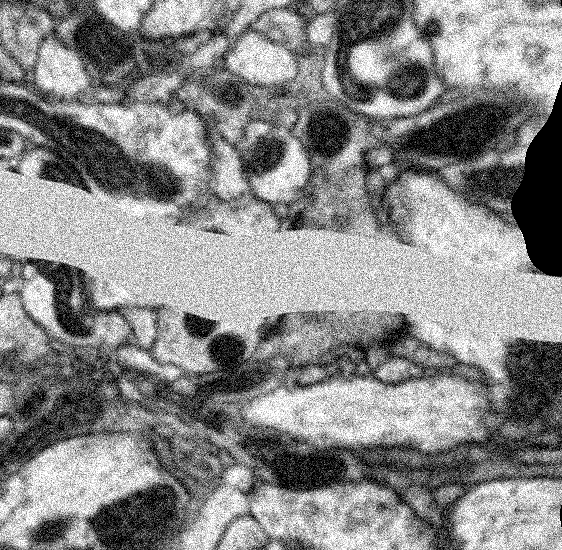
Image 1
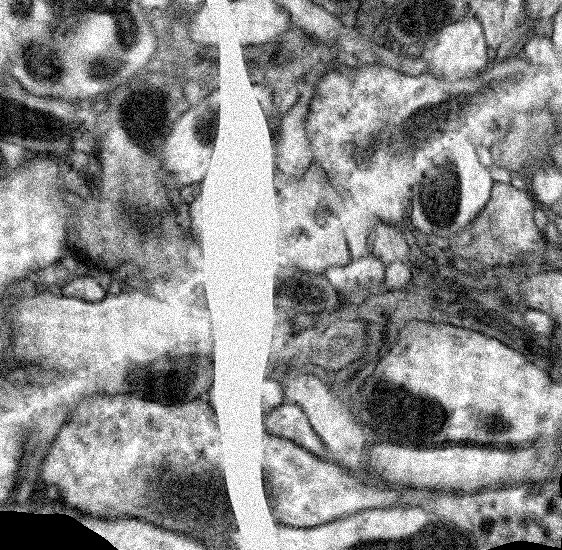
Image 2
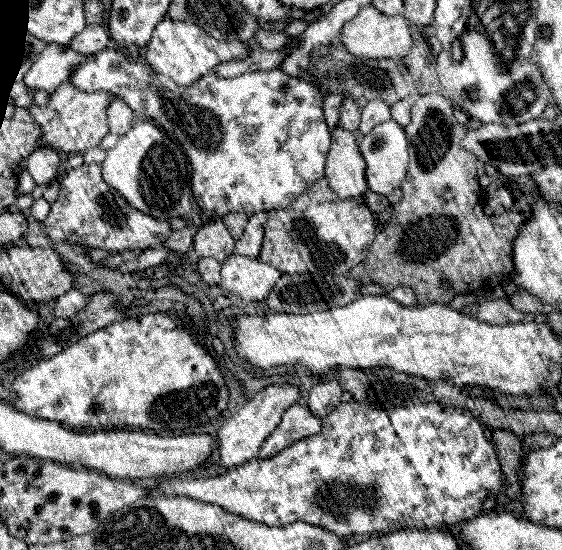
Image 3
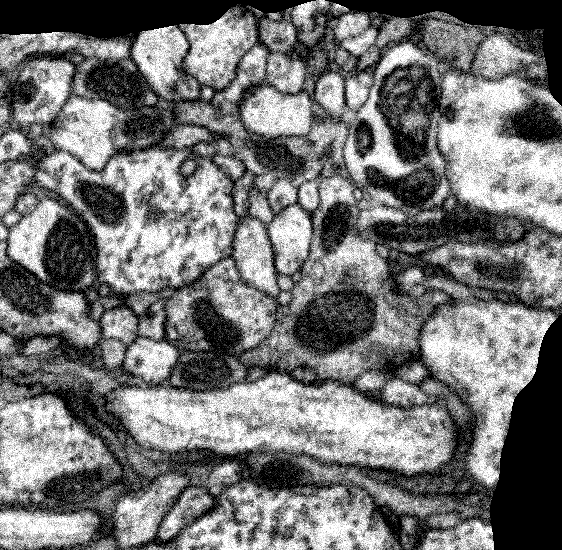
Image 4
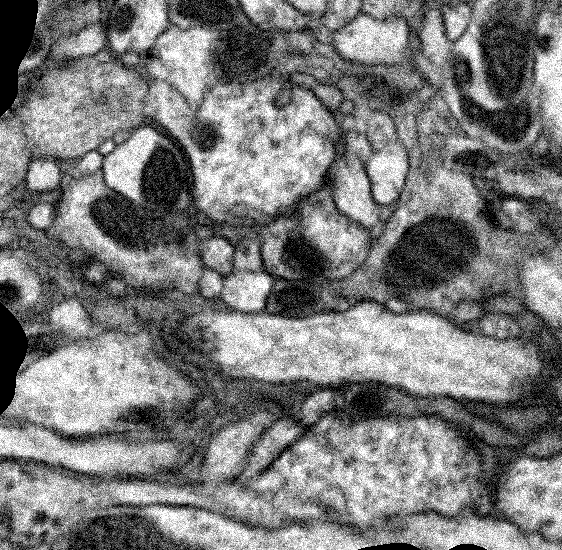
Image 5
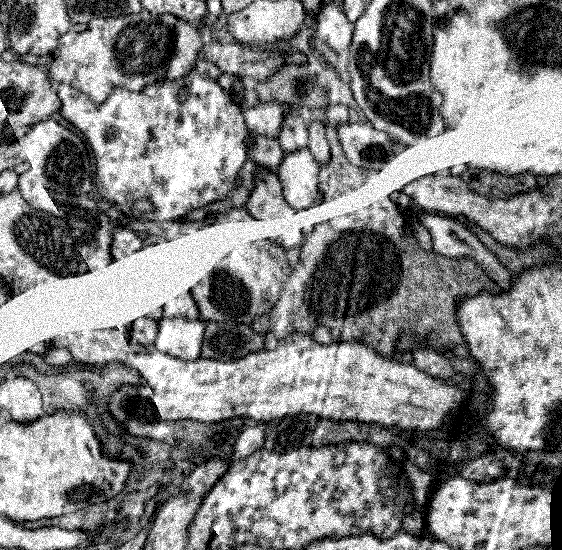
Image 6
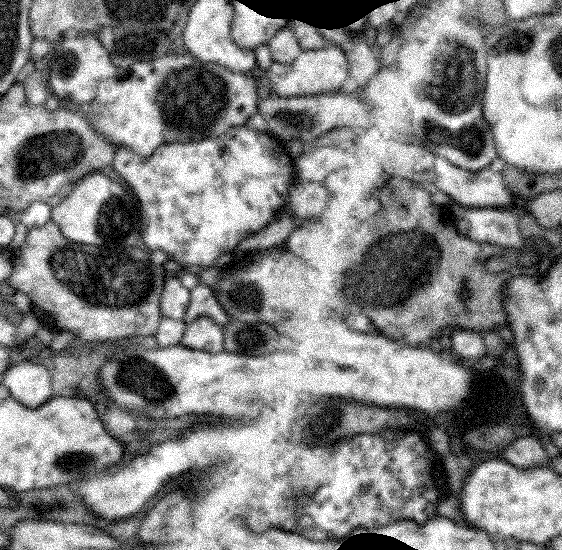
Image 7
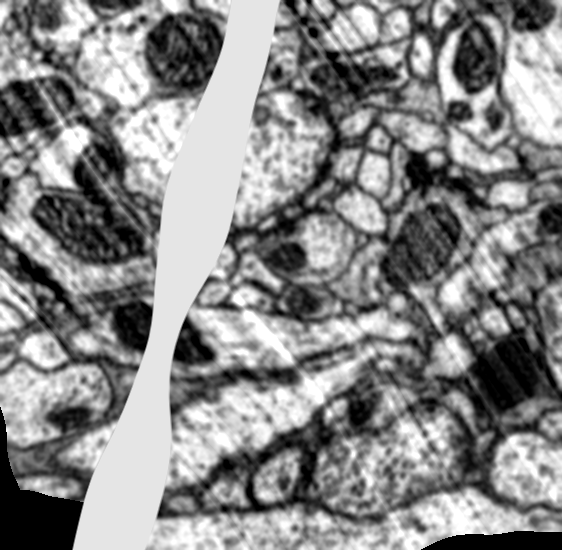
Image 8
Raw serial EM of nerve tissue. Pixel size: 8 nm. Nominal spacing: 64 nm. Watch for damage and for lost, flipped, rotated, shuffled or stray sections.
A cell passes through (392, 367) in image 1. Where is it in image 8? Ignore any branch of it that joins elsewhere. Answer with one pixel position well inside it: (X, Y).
(493, 319)

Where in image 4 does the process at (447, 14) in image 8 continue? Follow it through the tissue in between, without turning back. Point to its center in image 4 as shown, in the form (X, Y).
(357, 88)

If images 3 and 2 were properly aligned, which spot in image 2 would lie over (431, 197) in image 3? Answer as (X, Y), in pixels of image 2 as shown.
(139, 181)

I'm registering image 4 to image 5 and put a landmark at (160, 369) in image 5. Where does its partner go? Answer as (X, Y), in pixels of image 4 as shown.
(66, 442)

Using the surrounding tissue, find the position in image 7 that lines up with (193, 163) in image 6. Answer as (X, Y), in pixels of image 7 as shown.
(234, 203)

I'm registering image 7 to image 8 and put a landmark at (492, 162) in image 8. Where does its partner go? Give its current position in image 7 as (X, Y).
(474, 191)

